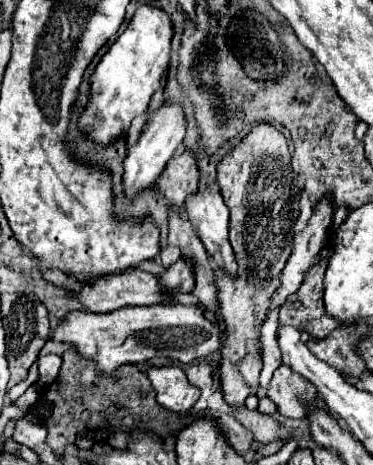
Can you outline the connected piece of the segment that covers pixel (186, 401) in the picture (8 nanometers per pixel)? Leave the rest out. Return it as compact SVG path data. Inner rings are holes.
M148 368L146 376L152 382L158 404L168 410L188 412L200 398L200 390L188 382L182 368Z

